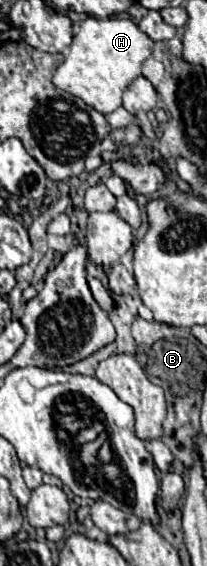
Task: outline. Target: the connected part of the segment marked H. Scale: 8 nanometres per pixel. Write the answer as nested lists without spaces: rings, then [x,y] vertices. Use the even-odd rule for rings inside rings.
[[[87,17],[79,23],[79,33],[73,37],[65,61],[57,67],[53,83],[103,115],[111,113],[121,107],[123,89],[141,75],[141,65],[151,55],[151,49],[153,41],[131,19]]]

